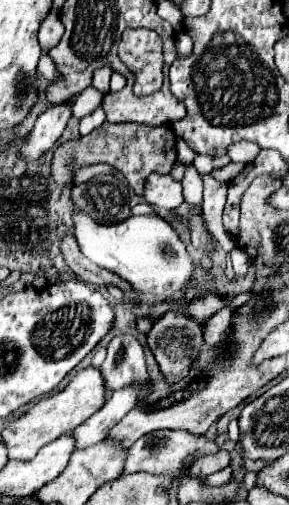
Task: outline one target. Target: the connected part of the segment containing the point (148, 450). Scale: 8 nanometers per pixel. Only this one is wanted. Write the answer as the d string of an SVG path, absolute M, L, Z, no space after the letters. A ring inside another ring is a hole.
M156 430L152 434L144 434L144 438L138 438L130 446L128 458L126 458L126 464L120 472L120 476L132 474L132 472L138 472L138 470L146 470L146 472L152 472L152 474L166 474L172 480L176 480L186 456L194 454L196 458L200 458L200 456L206 456L206 454L214 454L216 450L218 450L218 446L212 440L208 440L206 436L192 436L184 430Z

